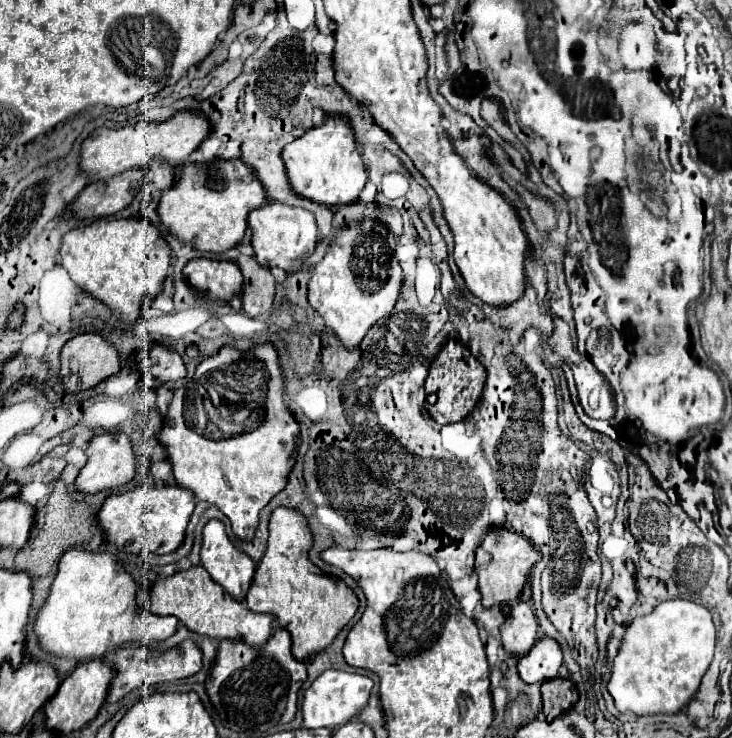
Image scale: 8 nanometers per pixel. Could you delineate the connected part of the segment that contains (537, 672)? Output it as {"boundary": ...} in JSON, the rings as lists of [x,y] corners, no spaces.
{"boundary":[[[542,637],[520,661],[518,675],[526,683],[542,683],[554,679],[562,665],[560,645],[548,637]]]}

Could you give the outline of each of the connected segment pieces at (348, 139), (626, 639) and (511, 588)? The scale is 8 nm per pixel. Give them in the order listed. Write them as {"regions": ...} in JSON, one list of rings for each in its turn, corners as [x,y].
{"regions":[[[[326,117],[320,127],[314,127],[296,141],[288,143],[282,149],[282,159],[292,191],[308,201],[316,201],[328,207],[358,201],[360,191],[368,179],[360,151],[356,149],[354,131],[340,117]]],[[[670,599],[658,603],[648,615],[636,617],[622,637],[618,655],[612,663],[612,673],[608,681],[608,693],[614,699],[614,705],[620,713],[632,711],[636,715],[658,715],[658,713],[678,713],[684,705],[690,703],[698,691],[700,679],[706,673],[712,655],[714,655],[716,627],[712,615],[706,607],[690,599]]],[[[492,529],[476,549],[474,571],[478,573],[478,589],[482,593],[482,605],[492,607],[518,599],[528,580],[530,567],[538,561],[538,557],[540,553],[534,551],[534,547],[522,535],[510,529]]]]}

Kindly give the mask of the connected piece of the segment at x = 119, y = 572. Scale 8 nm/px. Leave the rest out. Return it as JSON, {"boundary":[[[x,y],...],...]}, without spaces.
{"boundary":[[[70,549],[58,563],[56,579],[40,607],[34,623],[34,633],[42,651],[74,659],[92,661],[118,649],[122,643],[134,641],[164,641],[174,635],[176,617],[156,617],[138,609],[136,581],[122,569],[122,563],[109,553],[88,553]]]}

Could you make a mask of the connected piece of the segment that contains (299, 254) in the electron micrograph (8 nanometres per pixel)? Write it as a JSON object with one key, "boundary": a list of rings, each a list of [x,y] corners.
{"boundary":[[[266,201],[262,207],[254,209],[248,215],[248,225],[252,229],[252,247],[254,257],[260,265],[272,269],[280,267],[286,273],[294,273],[302,269],[302,263],[314,253],[314,247],[318,243],[318,229],[314,215],[300,207],[290,205],[278,205],[272,201]]]}

